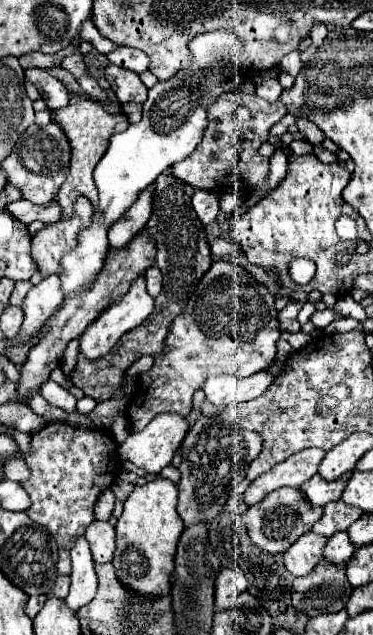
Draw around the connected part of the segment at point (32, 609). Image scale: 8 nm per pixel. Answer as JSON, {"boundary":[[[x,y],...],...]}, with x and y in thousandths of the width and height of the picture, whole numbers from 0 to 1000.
{"boundary":[[[83,939],[78,948],[72,948],[72,957],[67,957],[72,970],[78,970],[78,973],[94,973],[94,970],[105,967],[110,954],[126,948],[126,942],[131,942],[131,939]]]}

